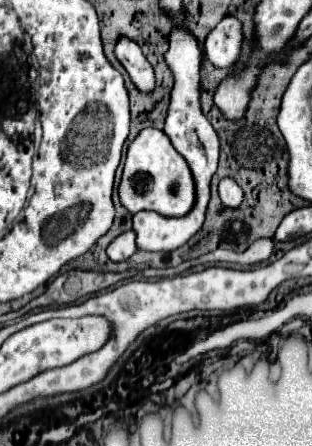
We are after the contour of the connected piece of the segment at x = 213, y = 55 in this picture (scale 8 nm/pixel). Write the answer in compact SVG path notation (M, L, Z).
M229 16L229 18L223 18L219 26L215 26L209 32L205 40L205 52L209 50L209 60L217 68L231 68L237 62L241 42L243 42L241 22Z

